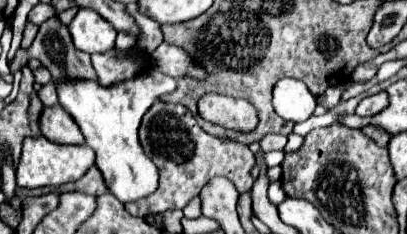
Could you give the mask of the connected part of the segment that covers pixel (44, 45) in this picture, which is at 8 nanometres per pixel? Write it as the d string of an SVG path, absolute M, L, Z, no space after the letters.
M57 17L45 21L39 27L39 33L27 53L31 59L41 61L41 65L49 69L53 83L75 79L97 81L91 55L75 49L67 27Z

